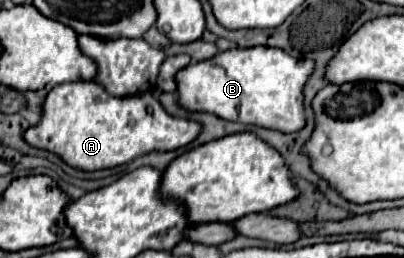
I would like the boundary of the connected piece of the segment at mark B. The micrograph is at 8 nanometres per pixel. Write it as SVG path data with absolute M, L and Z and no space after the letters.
M251 47L251 49L229 49L213 55L213 59L205 59L185 69L177 71L177 103L187 111L213 113L225 121L241 121L245 125L259 125L265 129L275 129L281 133L299 131L305 125L303 117L303 85L307 83L313 71L311 59L295 59L289 53L273 47Z

